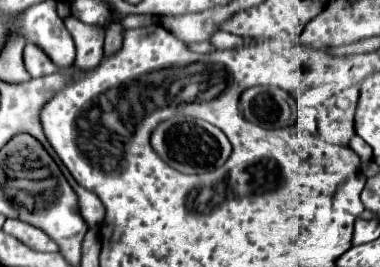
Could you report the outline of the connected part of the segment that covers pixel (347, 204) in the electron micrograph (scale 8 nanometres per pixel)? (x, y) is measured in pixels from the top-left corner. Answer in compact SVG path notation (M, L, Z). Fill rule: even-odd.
M344 181L344 185L338 189L334 197L334 205L348 211L354 217L360 217L364 213L364 205L360 201L360 191L364 187L364 181Z

